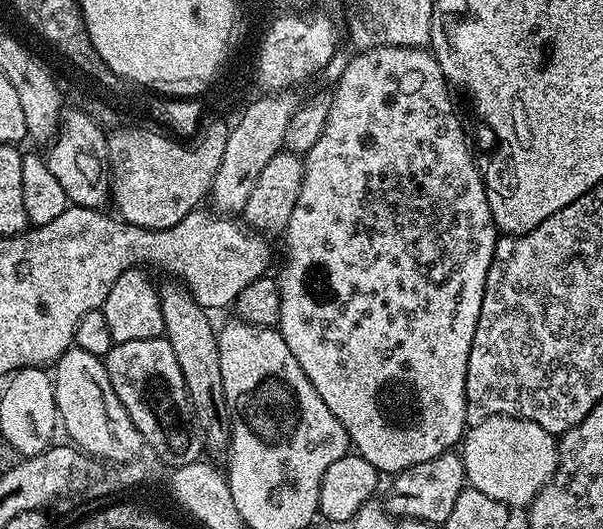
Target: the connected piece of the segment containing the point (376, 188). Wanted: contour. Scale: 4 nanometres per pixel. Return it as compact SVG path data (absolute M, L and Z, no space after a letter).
M380 46L354 52L351 57L338 76L338 85L332 88L332 106L328 112L328 122L324 124L324 134L316 138L316 146L304 154L302 161L304 178L300 182L300 198L296 198L296 206L292 206L292 218L288 218L284 233L286 265L282 268L282 276L277 277L280 318L276 327L282 333L284 342L288 342L292 358L300 362L300 370L308 374L308 382L316 386L316 394L324 398L324 406L328 406L328 410L336 414L340 426L344 426L353 451L372 462L379 474L397 474L408 470L408 466L428 462L428 458L436 458L451 451L463 439L468 427L468 354L472 350L472 338L476 338L476 322L484 302L484 286L494 261L500 233L488 206L486 181L480 168L474 165L474 156L470 153L462 120L450 97L451 85L442 73L433 51L426 48Z

